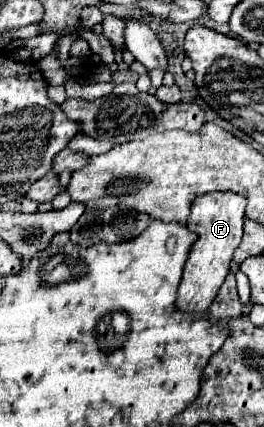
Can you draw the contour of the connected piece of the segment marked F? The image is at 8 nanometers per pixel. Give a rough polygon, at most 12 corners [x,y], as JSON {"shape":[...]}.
{"shape":[[195,197],[175,307],[205,315],[241,243],[247,197]]}

